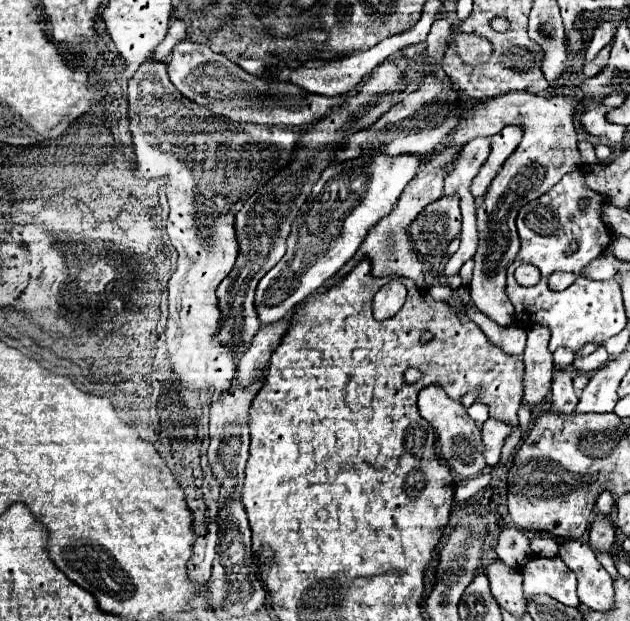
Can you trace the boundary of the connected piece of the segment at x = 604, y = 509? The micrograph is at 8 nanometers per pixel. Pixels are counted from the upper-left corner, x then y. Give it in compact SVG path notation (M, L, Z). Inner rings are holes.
M604 491L604 493L598 497L598 501L596 501L594 513L596 513L596 515L610 515L610 511L612 511L612 505L614 505L612 493L610 493L610 491Z

